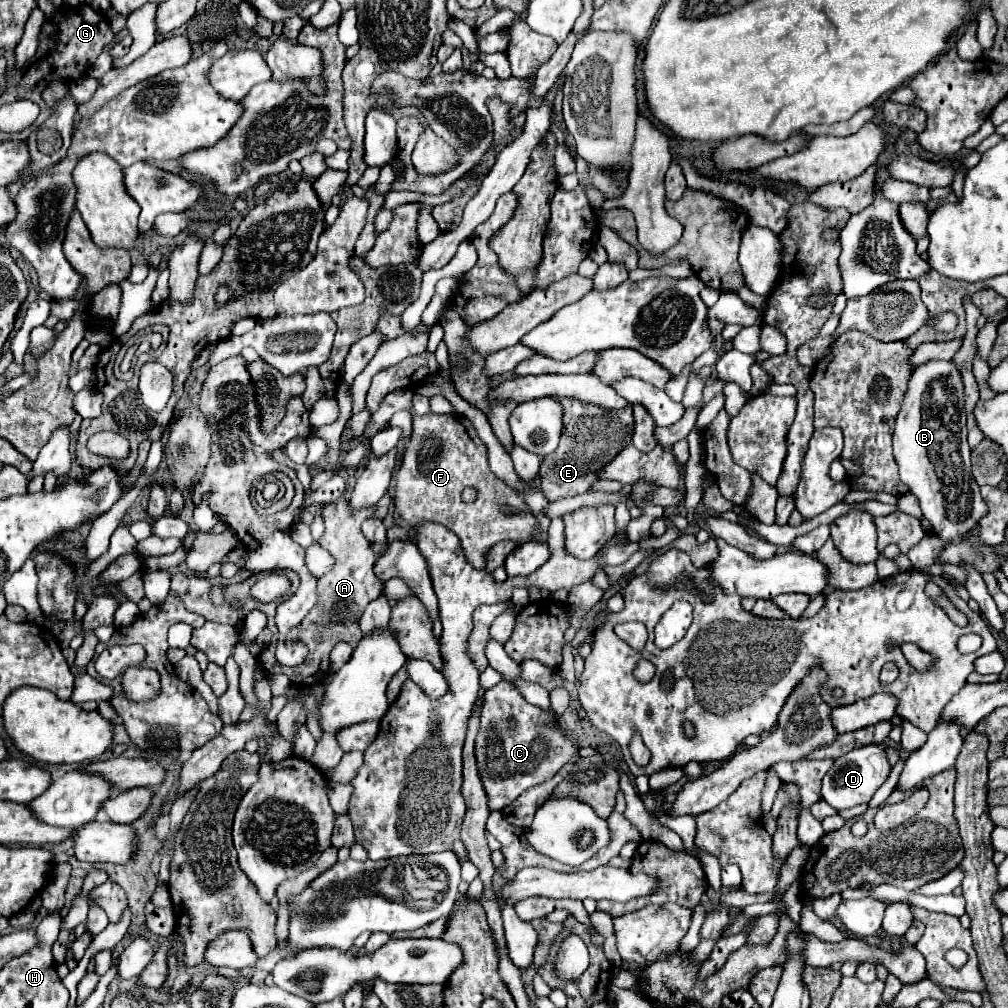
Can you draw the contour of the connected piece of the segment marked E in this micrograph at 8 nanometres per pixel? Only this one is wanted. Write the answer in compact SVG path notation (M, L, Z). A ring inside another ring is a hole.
M558 398L558 402L562 404L562 410L564 410L562 438L554 454L544 456L540 466L542 492L550 502L564 496L576 496L576 494L588 492L590 486L600 478L602 466L606 466L610 460L614 460L614 456L618 456L618 452L630 446L632 434L634 434L632 408L622 412L602 412L596 406L584 404L574 398ZM598 424L604 424L604 426L598 426Z

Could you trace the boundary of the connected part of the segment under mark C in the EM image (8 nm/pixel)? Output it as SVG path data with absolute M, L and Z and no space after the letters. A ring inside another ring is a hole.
M500 682L484 692L484 708L480 712L480 730L474 752L490 810L502 810L526 792L526 788L550 780L574 756L574 746L554 724L548 724L552 720L554 718L548 712L526 702L510 682Z

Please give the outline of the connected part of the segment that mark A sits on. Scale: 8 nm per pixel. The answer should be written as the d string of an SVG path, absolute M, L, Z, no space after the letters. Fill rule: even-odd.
M386 496L374 504L374 508L362 508L362 512L350 512L350 500L340 498L332 504L328 504L324 508L324 524L326 524L326 532L320 538L320 544L324 550L328 550L334 558L334 566L328 574L316 578L318 580L318 604L306 614L304 618L304 640L306 646L310 648L308 658L304 660L302 666L290 668L290 666L282 666L278 664L274 652L276 652L276 642L272 640L272 644L266 648L266 652L260 652L258 662L262 664L262 668L268 674L286 674L290 678L292 684L296 686L312 686L312 684L320 684L326 674L328 674L328 654L330 650L338 644L338 642L348 642L352 648L358 646L358 640L362 640L362 630L360 630L360 616L366 608L366 604L370 604L372 600L376 600L382 592L384 582L378 580L378 576L374 576L374 562L376 562L376 554L372 550L372 544L364 538L360 524L370 518L384 518L390 510L390 502L392 498Z

